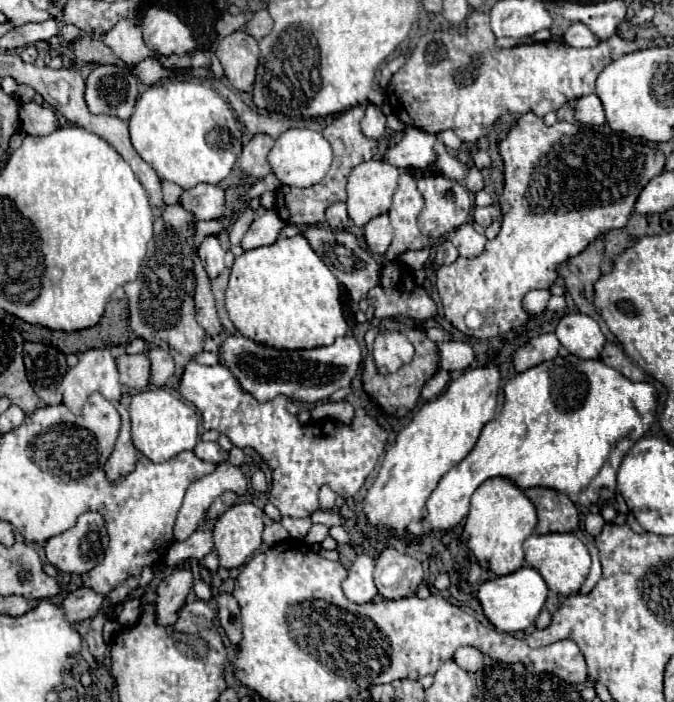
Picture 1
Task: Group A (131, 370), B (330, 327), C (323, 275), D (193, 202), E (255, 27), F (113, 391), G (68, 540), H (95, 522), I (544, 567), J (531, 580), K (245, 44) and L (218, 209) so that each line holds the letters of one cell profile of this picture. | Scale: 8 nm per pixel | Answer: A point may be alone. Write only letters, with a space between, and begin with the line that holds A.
A
B C
D L
E
F
G H
I
J
K

